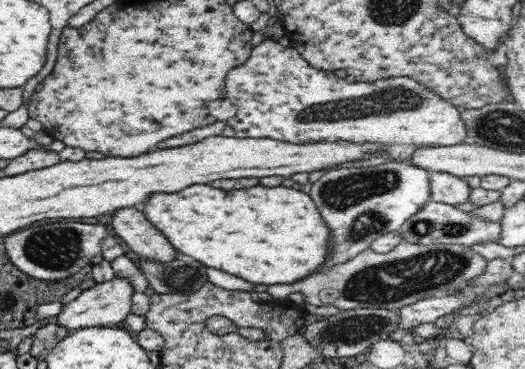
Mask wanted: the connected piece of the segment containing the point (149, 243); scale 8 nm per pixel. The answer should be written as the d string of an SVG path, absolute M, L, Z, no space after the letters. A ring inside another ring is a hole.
M139 207L118 208L111 213L111 224L114 232L145 259L168 262L176 258L176 249L170 241L156 228Z

